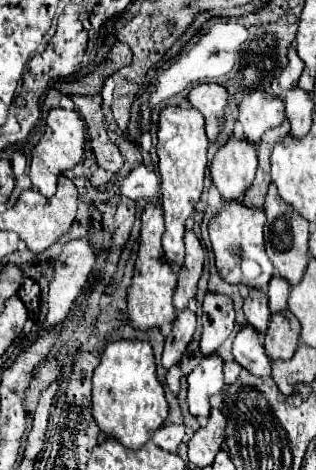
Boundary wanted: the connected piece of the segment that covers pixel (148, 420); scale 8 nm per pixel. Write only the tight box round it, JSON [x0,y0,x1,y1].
[91,341,169,449]

